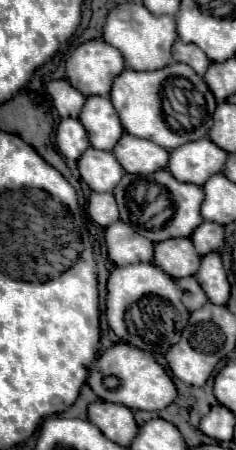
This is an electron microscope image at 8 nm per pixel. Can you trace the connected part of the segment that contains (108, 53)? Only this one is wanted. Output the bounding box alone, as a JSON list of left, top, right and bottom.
[66,40,124,96]

